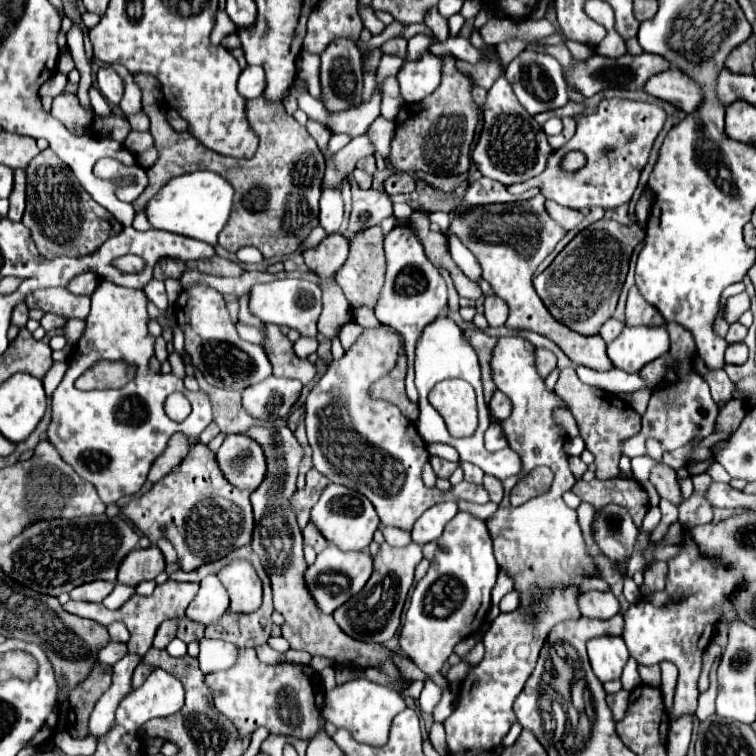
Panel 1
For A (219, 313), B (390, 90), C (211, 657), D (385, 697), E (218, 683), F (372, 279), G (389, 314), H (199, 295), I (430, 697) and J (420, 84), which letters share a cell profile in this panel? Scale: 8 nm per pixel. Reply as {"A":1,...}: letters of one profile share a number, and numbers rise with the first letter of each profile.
{"A":1,"B":2,"C":3,"D":4,"E":5,"F":6,"G":7,"H":1,"I":8,"J":9}

